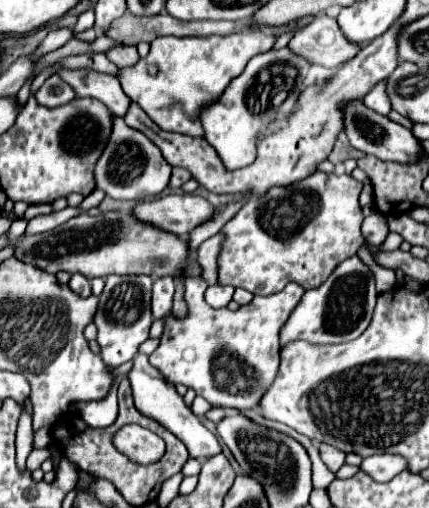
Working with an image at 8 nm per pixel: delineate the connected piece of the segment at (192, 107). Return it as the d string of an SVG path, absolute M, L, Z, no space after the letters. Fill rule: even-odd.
M242 32L230 36L178 38L164 36L150 44L150 54L136 66L120 70L120 82L128 98L168 132L204 136L198 122L198 108L214 102L228 82L238 76L248 60L260 52L272 50L276 36L264 32Z

